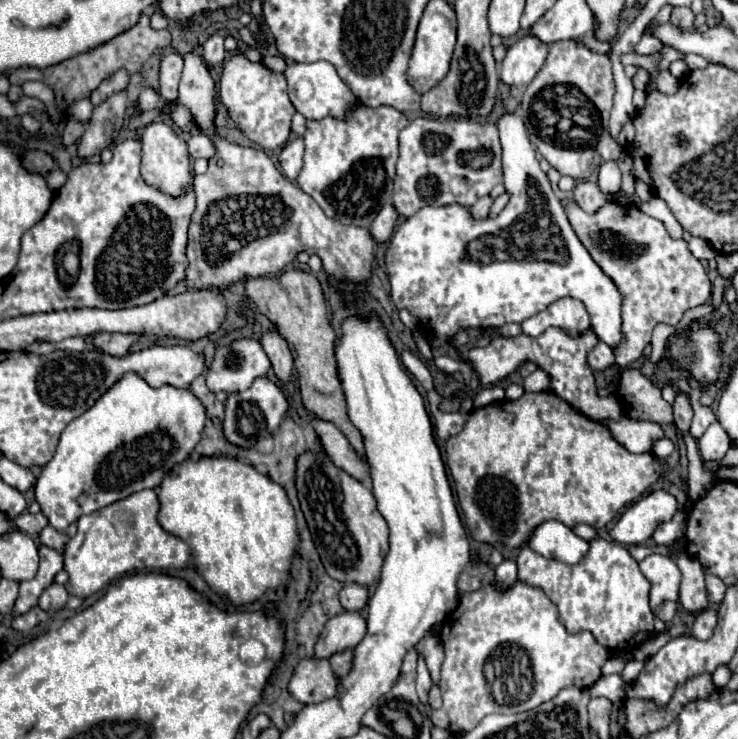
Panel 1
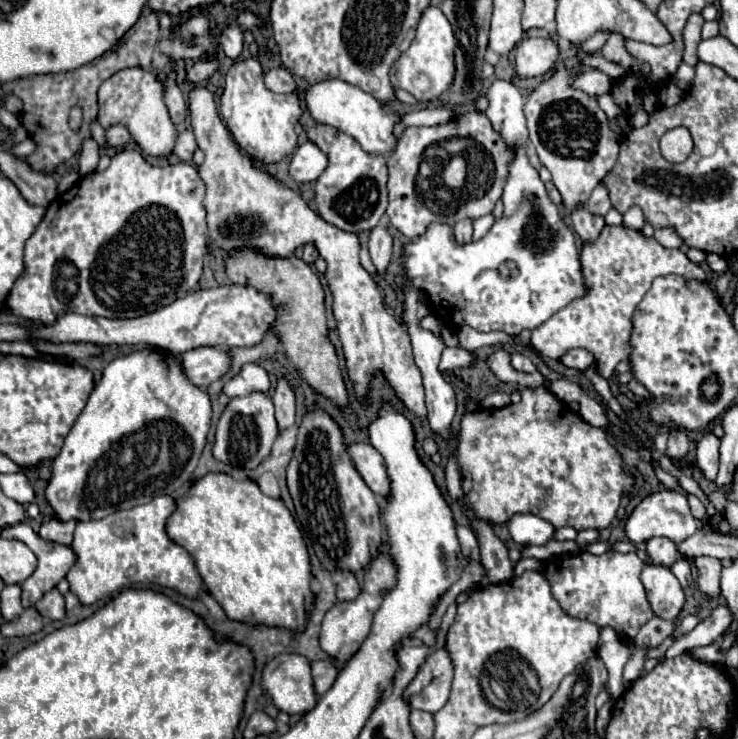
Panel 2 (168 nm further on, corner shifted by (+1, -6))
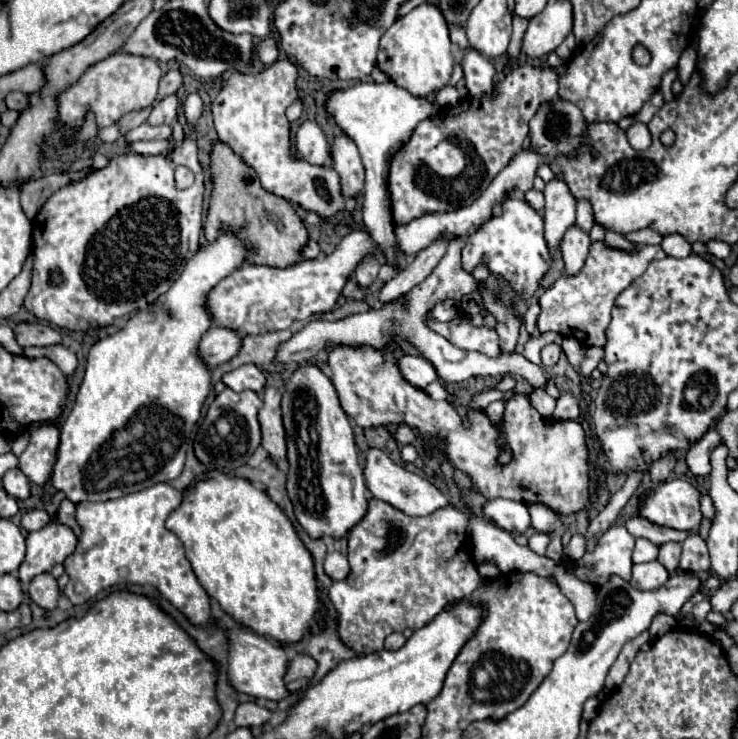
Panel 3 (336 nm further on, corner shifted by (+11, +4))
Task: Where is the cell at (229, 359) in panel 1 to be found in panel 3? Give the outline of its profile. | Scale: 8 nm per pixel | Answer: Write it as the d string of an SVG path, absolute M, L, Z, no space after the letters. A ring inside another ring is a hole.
M245 364L233 372L227 372L223 376L223 382L225 382L225 386L229 386L235 392L249 388L259 394L265 388L265 376L261 374L261 370L255 364Z

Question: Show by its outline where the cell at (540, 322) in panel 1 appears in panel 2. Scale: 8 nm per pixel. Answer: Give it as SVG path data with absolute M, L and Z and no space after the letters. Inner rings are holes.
M605 224L603 234L599 234L595 242L585 242L581 248L581 262L591 290L537 326L531 332L531 346L553 360L563 358L567 350L585 348L593 352L597 372L605 380L611 380L615 376L615 366L631 356L631 316L649 292L653 280L669 274L697 282L705 282L707 278L703 268L691 262L681 250L663 248L655 238L647 238L639 230L627 230L623 224Z

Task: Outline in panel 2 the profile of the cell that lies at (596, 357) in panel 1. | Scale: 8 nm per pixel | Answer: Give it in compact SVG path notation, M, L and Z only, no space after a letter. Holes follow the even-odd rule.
M569 350L561 362L567 366L567 368L575 368L575 370L581 370L585 372L589 366L593 366L595 362L595 356L589 352L589 350Z

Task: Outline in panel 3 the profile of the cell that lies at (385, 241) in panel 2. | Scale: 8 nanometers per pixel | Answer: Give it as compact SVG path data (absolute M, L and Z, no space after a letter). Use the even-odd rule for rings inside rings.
M375 254L367 256L355 270L355 282L359 288L369 288L369 284L375 282L377 278L377 272L379 272L379 266L381 266L381 260L377 260Z

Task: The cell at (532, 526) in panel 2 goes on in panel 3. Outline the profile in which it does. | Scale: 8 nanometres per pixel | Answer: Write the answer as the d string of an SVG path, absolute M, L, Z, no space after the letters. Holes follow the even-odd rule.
M505 498L487 500L483 504L483 514L495 526L499 526L507 532L515 532L515 534L523 534L531 526L531 518L529 518L527 506L523 502L505 500Z

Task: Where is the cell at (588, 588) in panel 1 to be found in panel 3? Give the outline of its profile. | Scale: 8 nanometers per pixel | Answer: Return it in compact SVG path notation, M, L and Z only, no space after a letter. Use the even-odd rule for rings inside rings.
M613 524L597 542L595 550L585 554L575 562L573 572L591 582L593 586L605 584L609 576L621 576L625 580L631 578L631 552L635 546L635 538L621 526Z

